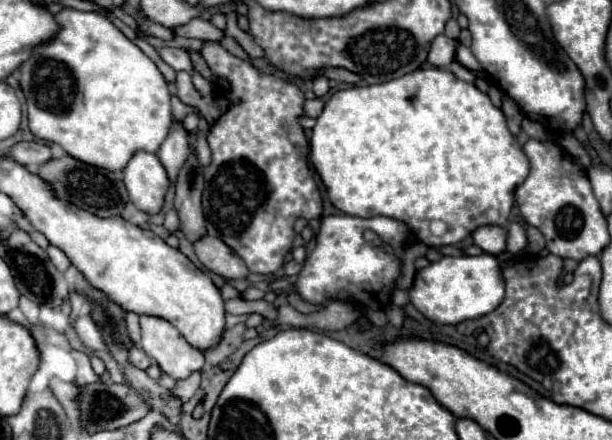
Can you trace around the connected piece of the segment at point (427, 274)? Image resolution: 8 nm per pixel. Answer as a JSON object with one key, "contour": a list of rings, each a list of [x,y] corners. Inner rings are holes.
{"contour":[[[492,254],[480,256],[442,256],[416,272],[410,288],[410,302],[426,318],[438,324],[458,324],[462,320],[480,318],[492,312],[504,300],[504,278],[498,258]]]}

